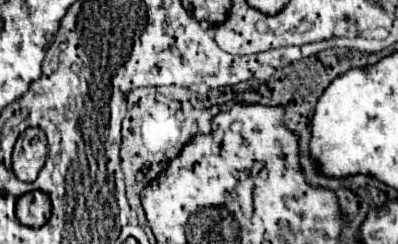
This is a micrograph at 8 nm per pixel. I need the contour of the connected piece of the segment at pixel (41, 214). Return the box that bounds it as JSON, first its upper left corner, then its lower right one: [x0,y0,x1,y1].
[16,191,52,227]

